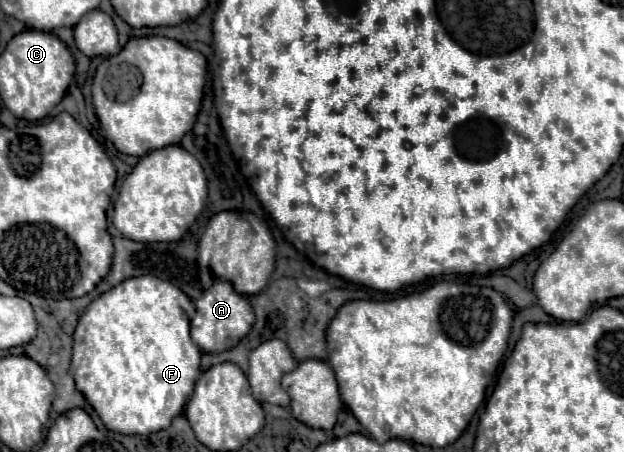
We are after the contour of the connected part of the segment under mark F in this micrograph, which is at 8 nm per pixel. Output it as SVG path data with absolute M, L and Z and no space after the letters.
M154 275L130 277L94 299L78 319L72 353L76 389L94 407L106 429L124 435L150 435L168 429L172 419L182 413L200 375L202 355L190 336L190 321L196 312L195 306L190 313L184 313L182 307L178 307L182 293L170 281Z

